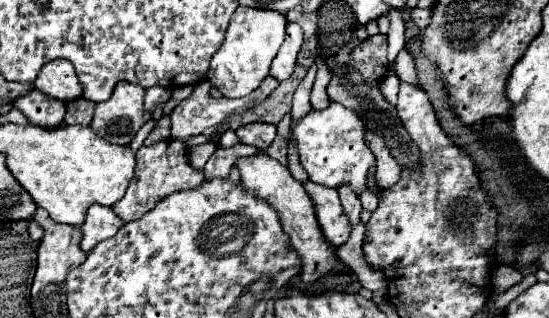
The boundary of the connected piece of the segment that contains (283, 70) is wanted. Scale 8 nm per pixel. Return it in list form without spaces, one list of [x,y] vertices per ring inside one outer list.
[[[288,22],[288,26],[286,26],[286,40],[280,46],[276,58],[272,60],[270,76],[274,76],[278,82],[282,82],[282,80],[292,76],[294,64],[296,64],[296,56],[300,52],[302,42],[304,42],[302,28],[298,24],[294,24],[294,22]]]

